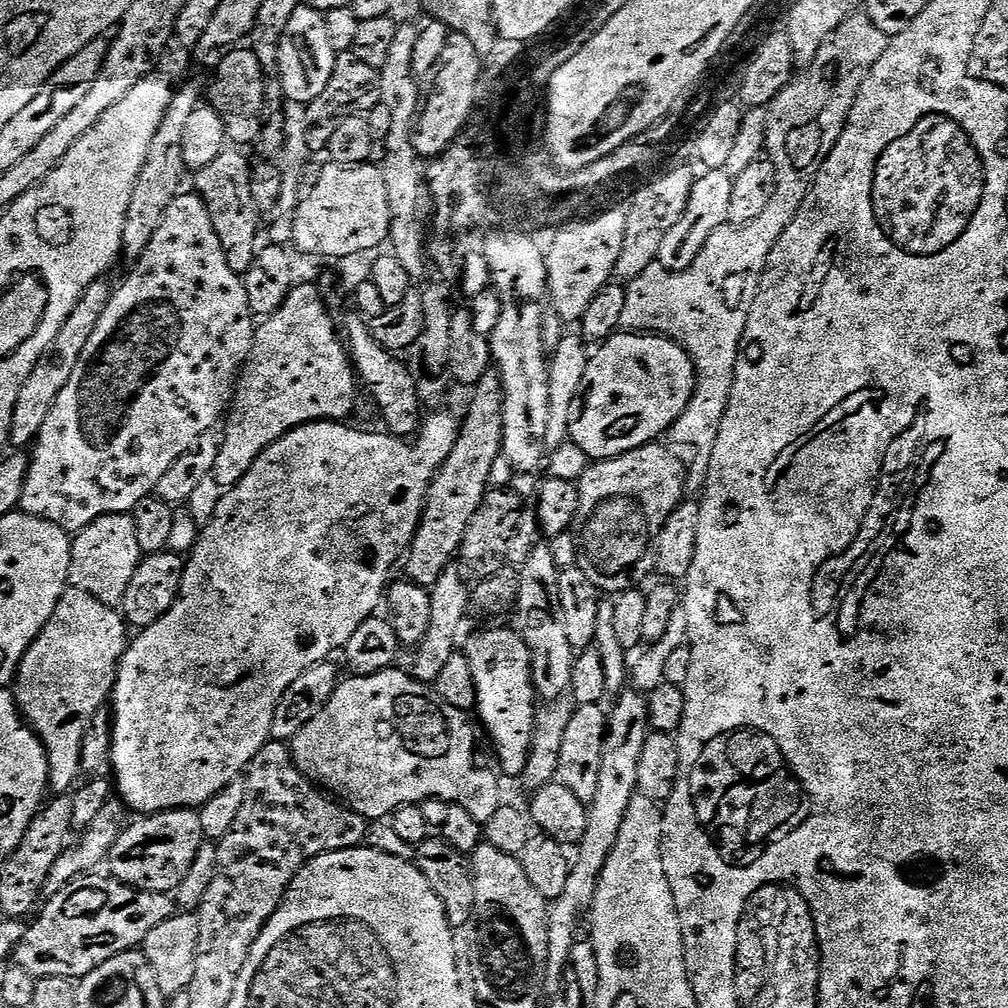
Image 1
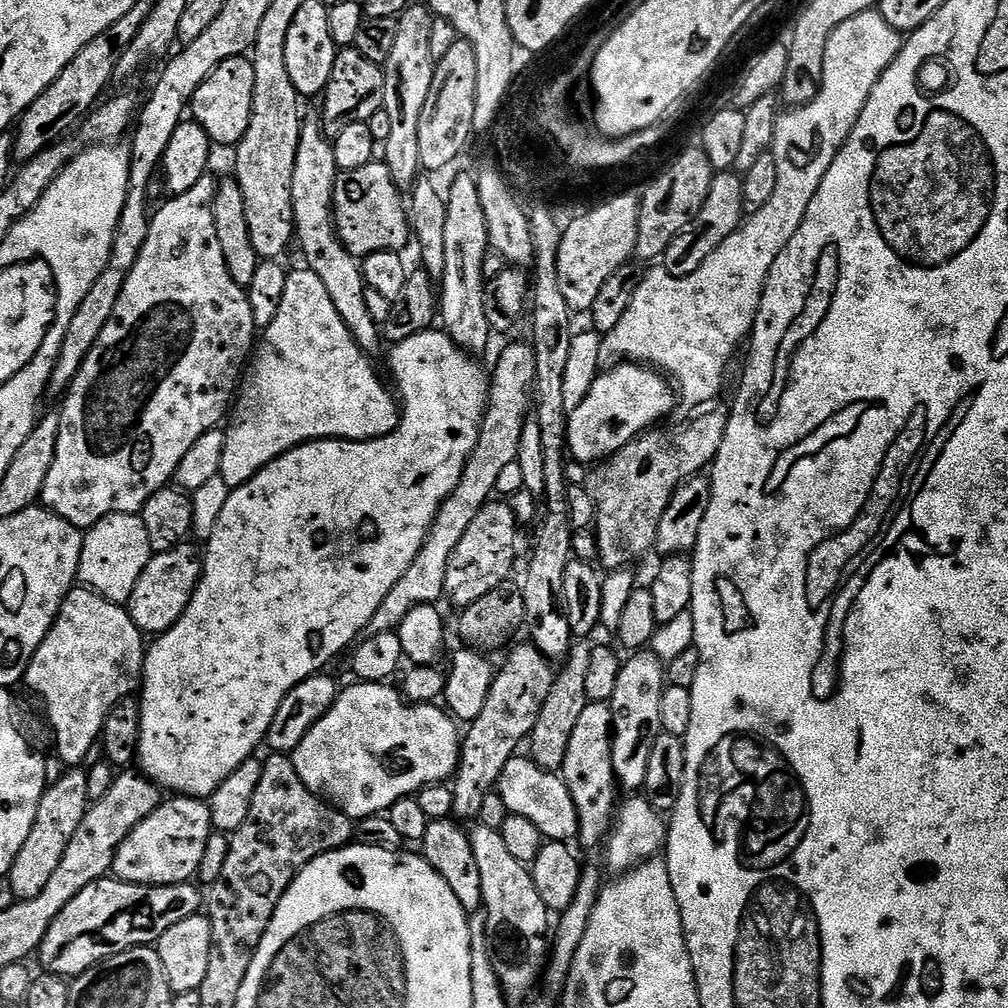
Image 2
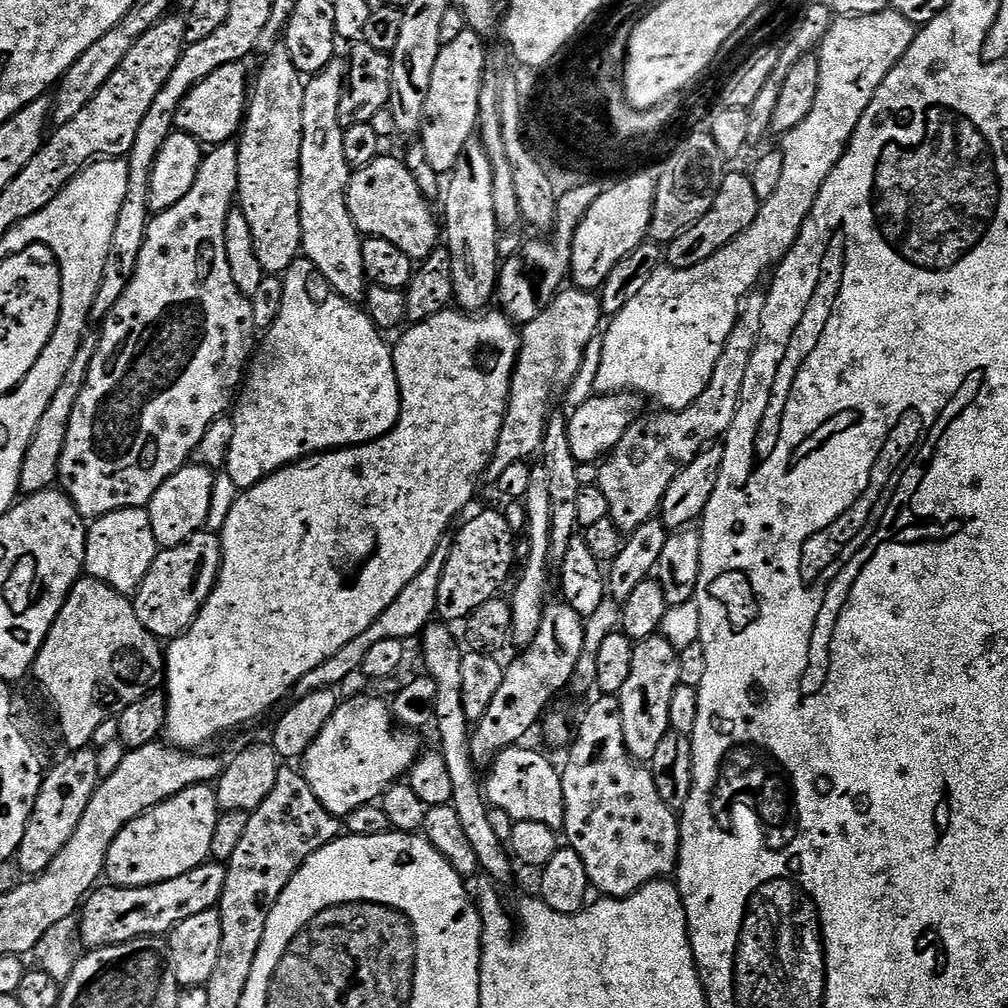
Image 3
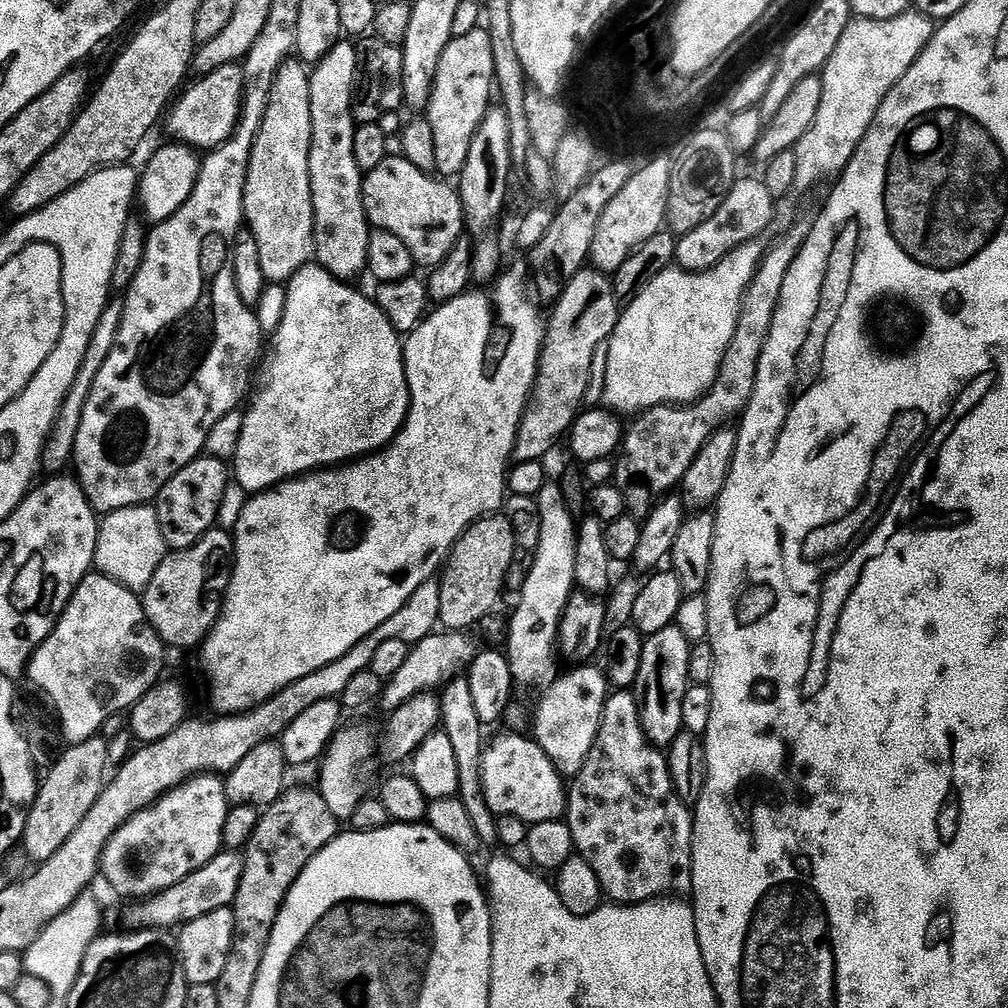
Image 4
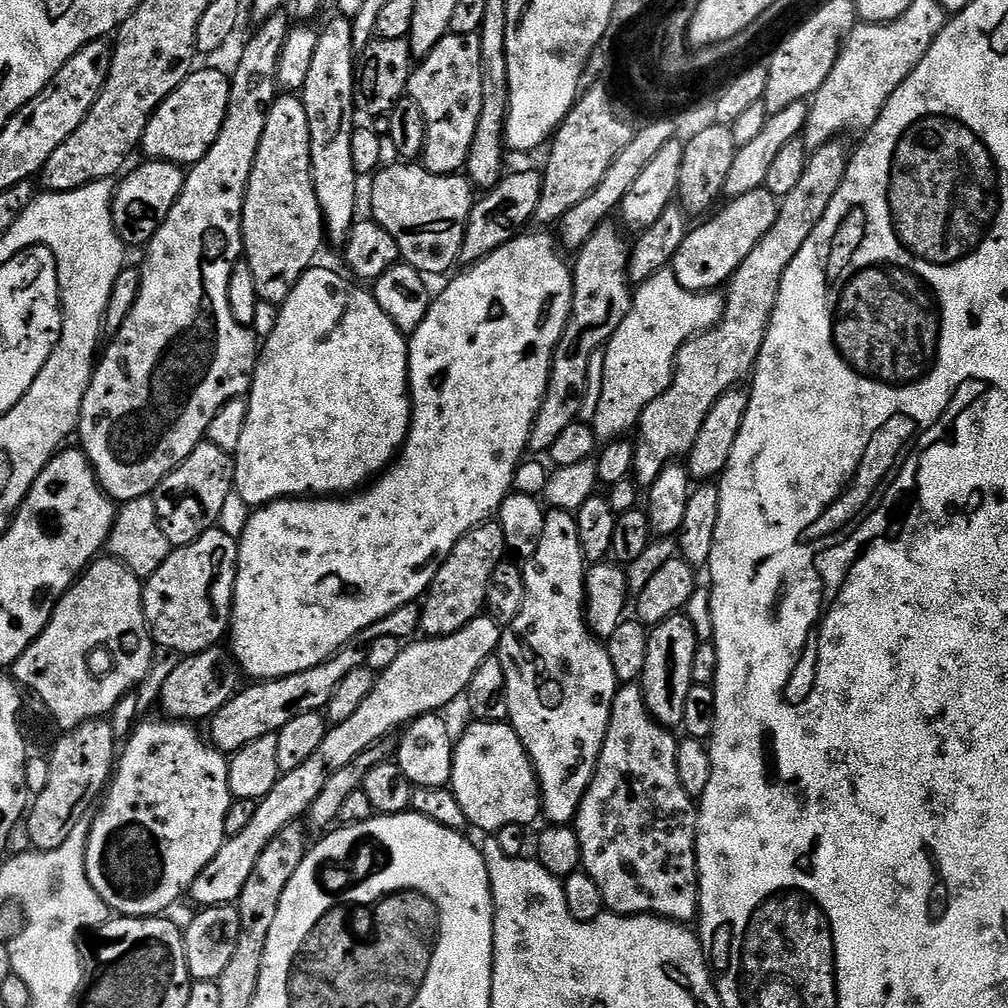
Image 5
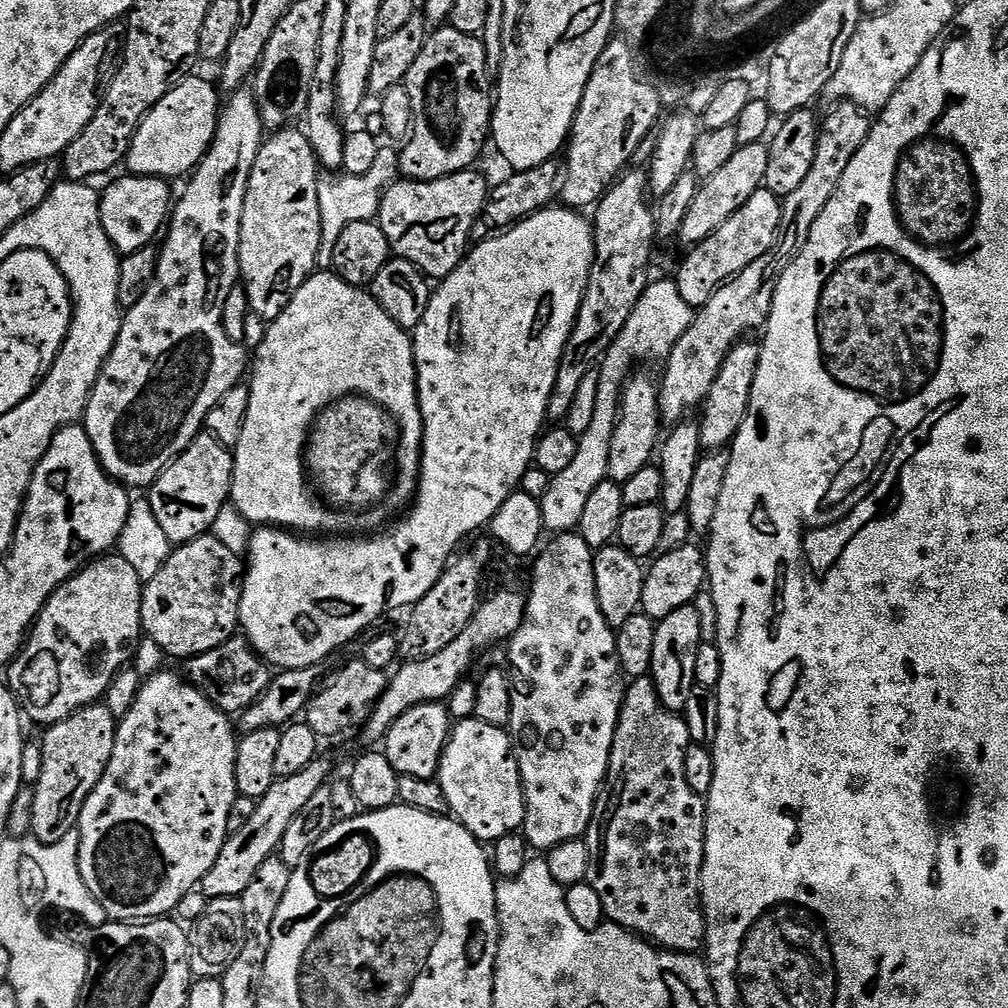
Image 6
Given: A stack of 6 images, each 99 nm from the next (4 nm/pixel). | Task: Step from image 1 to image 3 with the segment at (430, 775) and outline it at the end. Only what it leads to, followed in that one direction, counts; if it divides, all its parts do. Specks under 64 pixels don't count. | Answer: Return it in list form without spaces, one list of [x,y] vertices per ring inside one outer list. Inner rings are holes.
[[[363,694],[343,699],[337,705],[334,715],[323,727],[321,734],[311,743],[302,757],[304,763],[302,771],[307,778],[307,784],[314,790],[315,797],[322,802],[326,810],[341,818],[346,818],[346,815],[375,799],[376,801],[381,799],[390,785],[397,783],[403,777],[402,774],[407,775],[411,771],[422,752],[417,737],[419,735],[408,730],[399,733],[394,727],[389,705],[371,696]]]

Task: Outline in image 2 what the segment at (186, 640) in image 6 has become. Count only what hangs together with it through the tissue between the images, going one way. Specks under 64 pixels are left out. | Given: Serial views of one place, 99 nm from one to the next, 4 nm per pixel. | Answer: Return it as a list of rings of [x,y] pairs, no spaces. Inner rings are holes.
[[[181,542],[165,552],[155,553],[142,570],[126,605],[130,618],[140,627],[140,631],[145,634],[159,634],[170,630],[170,626],[174,626],[174,622],[182,618],[186,606],[190,606],[190,598],[198,586],[201,571],[201,549],[191,548],[188,542]]]

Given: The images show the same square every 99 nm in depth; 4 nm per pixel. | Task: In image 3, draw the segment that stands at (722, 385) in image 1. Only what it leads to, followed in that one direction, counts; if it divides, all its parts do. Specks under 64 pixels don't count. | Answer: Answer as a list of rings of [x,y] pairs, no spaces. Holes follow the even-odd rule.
[[[891,10],[833,19],[819,46],[818,98],[814,98],[814,106],[810,114],[806,114],[804,121],[794,126],[794,130],[783,133],[781,140],[784,141],[778,144],[778,151],[782,154],[782,182],[778,182],[778,190],[774,190],[770,198],[762,201],[754,222],[746,231],[738,234],[734,242],[722,246],[718,254],[706,258],[706,262],[693,268],[659,267],[646,286],[622,307],[621,312],[607,321],[602,332],[605,346],[594,383],[595,395],[613,396],[616,392],[633,391],[641,397],[649,396],[650,399],[657,400],[661,409],[681,412],[704,393],[706,386],[712,381],[718,358],[722,358],[722,350],[740,318],[744,301],[757,291],[759,284],[756,283],[775,269],[800,237],[802,226],[812,213],[812,207],[826,178],[844,157],[844,151],[852,141],[862,114],[870,106],[886,74],[890,74],[890,70],[900,62],[906,50],[910,50],[917,31],[917,25]]]

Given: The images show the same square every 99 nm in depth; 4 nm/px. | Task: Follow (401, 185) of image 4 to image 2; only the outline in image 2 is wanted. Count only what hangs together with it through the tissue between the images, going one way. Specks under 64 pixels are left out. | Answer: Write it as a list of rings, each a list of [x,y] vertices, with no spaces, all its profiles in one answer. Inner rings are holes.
[[[383,162],[340,172],[332,195],[332,211],[336,218],[336,233],[351,256],[363,258],[382,250],[400,252],[410,244],[410,212],[388,165]]]

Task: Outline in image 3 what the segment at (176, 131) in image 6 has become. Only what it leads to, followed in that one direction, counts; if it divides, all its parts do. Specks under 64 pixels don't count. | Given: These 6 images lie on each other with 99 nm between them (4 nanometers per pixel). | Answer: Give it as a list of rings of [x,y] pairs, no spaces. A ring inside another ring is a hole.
[[[243,63],[227,64],[194,86],[194,90],[186,94],[182,106],[178,106],[176,128],[190,134],[204,146],[229,143],[241,131],[250,103],[250,72],[248,76],[244,67]]]

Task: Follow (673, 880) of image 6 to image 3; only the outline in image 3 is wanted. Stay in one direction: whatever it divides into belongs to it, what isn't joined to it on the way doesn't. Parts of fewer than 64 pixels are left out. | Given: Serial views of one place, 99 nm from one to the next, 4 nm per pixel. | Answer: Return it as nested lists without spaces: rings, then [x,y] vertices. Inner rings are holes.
[[[604,694],[599,697],[601,700],[596,700],[592,705],[588,708],[588,713],[585,714],[584,717],[581,718],[580,724],[578,720],[578,727],[574,732],[574,739],[567,749],[568,752],[568,761],[565,762],[564,768],[562,764],[562,771],[560,772],[560,781],[562,782],[562,794],[564,795],[564,826],[562,829],[563,839],[566,841],[567,847],[572,848],[578,854],[578,858],[582,858],[582,866],[586,866],[586,874],[588,875],[588,883],[591,885],[593,889],[596,888],[600,891],[599,895],[604,898],[619,898],[622,896],[629,896],[630,894],[634,894],[637,892],[642,886],[646,886],[651,882],[651,880],[662,880],[668,877],[671,877],[673,873],[676,871],[676,865],[680,863],[680,821],[678,819],[677,813],[670,807],[666,806],[666,802],[662,802],[662,794],[658,794],[658,786],[654,782],[654,778],[652,777],[651,767],[645,766],[643,763],[637,762],[634,757],[628,753],[626,748],[626,738],[622,734],[622,706],[620,705],[620,697],[616,694]]]

